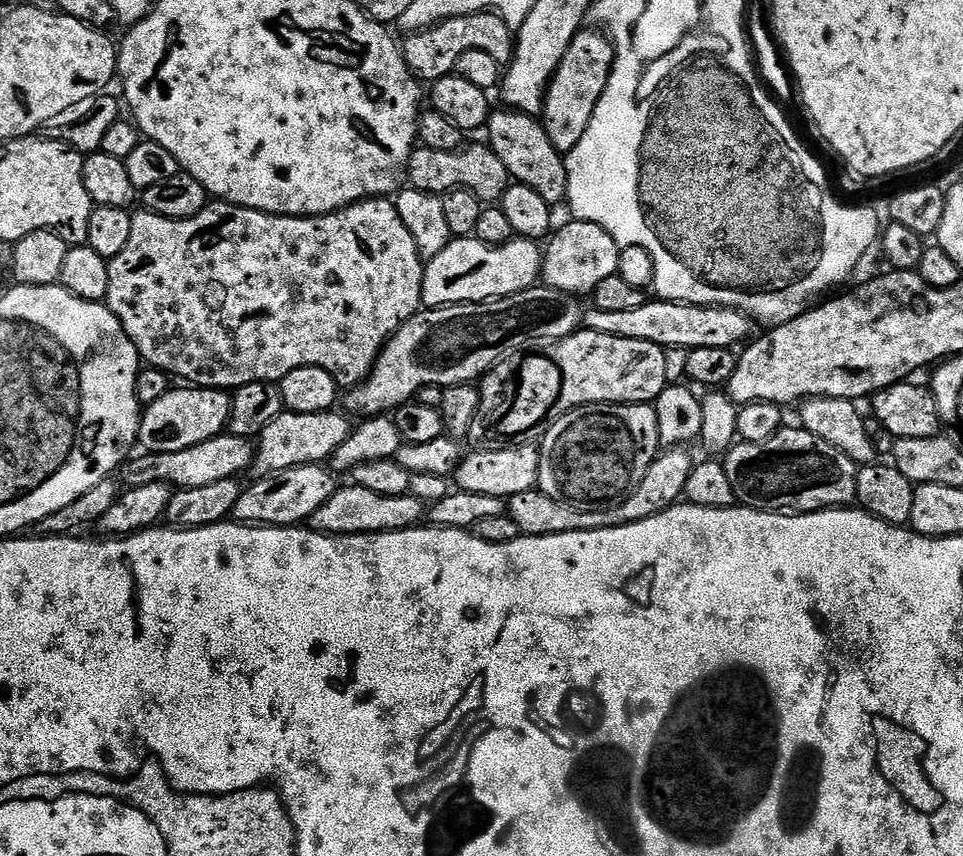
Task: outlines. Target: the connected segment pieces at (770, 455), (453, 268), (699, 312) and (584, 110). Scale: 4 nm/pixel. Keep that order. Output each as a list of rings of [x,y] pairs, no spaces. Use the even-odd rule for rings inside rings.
[[[799,426],[781,427],[779,432],[766,438],[766,442],[737,442],[723,453],[722,463],[734,486],[737,501],[745,508],[756,508],[760,512],[783,512],[785,514],[803,514],[805,512],[823,512],[826,508],[842,508],[851,505],[856,498],[856,473],[858,465],[842,450],[834,450],[830,442],[814,438]]]
[[[454,238],[442,254],[425,263],[420,299],[428,310],[450,304],[483,304],[524,292],[541,276],[542,248],[535,240],[512,238],[492,247],[475,238]]]
[[[652,298],[634,310],[621,310],[614,314],[595,310],[585,311],[582,324],[585,329],[593,332],[614,334],[618,338],[634,338],[642,342],[654,342],[665,350],[671,350],[671,348],[691,350],[702,346],[722,346],[735,349],[736,344],[743,345],[749,339],[750,320],[743,312],[738,312],[735,308],[677,304],[674,300]]]
[[[581,30],[574,42],[570,42],[544,94],[542,123],[550,142],[561,154],[572,152],[574,146],[582,142],[582,134],[586,134],[586,126],[590,126],[590,118],[606,90],[612,73],[616,50],[603,31],[592,31],[596,32]]]

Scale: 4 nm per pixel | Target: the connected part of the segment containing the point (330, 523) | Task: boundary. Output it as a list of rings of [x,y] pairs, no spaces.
[[[349,483],[348,488],[337,487],[336,493],[318,510],[314,510],[310,527],[314,532],[324,532],[328,536],[349,536],[350,534],[370,534],[371,532],[397,532],[417,527],[426,514],[425,501],[407,496],[387,496],[374,494],[374,490],[362,490],[362,486]]]

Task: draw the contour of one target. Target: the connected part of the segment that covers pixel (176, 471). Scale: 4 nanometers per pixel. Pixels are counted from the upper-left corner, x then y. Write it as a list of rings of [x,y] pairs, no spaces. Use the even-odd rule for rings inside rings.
[[[221,434],[202,442],[198,446],[190,446],[177,452],[157,452],[155,454],[140,454],[140,457],[129,459],[123,465],[123,483],[128,486],[162,482],[177,489],[193,488],[194,486],[210,486],[214,482],[235,480],[243,477],[246,468],[253,467],[256,449],[253,441],[246,436]]]

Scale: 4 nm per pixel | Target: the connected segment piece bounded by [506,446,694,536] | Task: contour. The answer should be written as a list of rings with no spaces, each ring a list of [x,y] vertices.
[[[672,446],[661,451],[657,455],[656,461],[648,467],[646,474],[640,479],[635,491],[615,506],[566,504],[562,500],[550,498],[545,492],[533,490],[507,497],[507,515],[512,516],[525,536],[549,536],[550,534],[617,528],[623,524],[633,524],[639,520],[657,516],[659,512],[666,511],[683,497],[686,478],[692,473],[694,463],[693,457],[688,457],[688,450],[684,446]]]

